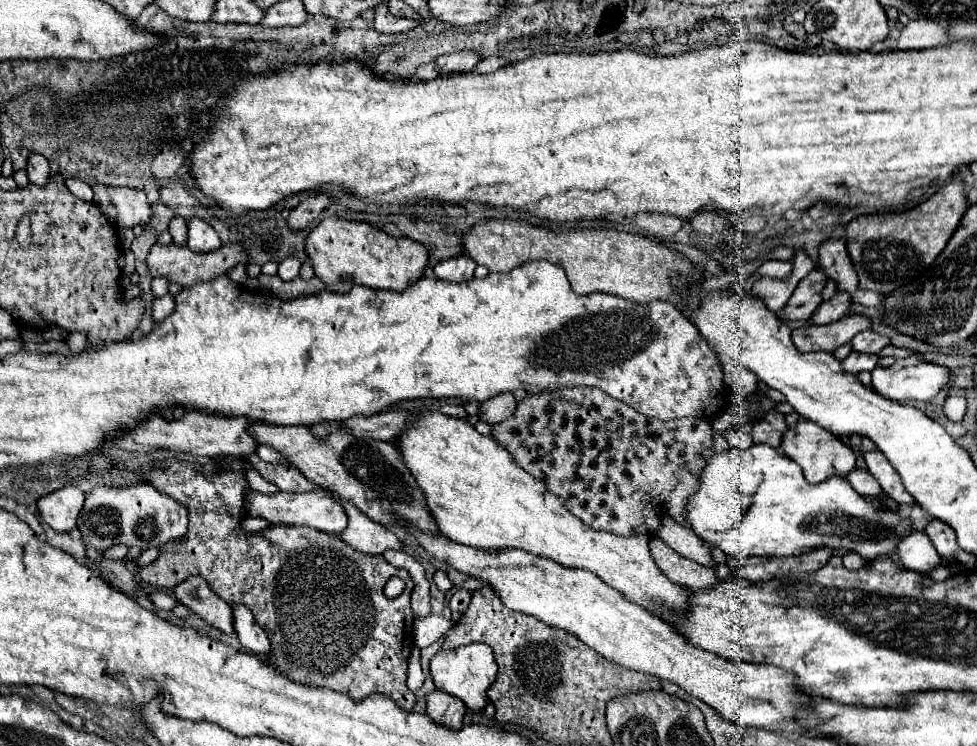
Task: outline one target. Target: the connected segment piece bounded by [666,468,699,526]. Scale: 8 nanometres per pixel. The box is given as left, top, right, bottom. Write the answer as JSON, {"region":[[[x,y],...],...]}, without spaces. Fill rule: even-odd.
{"region":[[[681,468],[681,479],[679,479],[679,483],[677,483],[674,490],[669,494],[666,503],[667,514],[682,526],[687,526],[684,518],[687,498],[689,498],[699,486],[697,478],[690,474],[689,471]]]}

